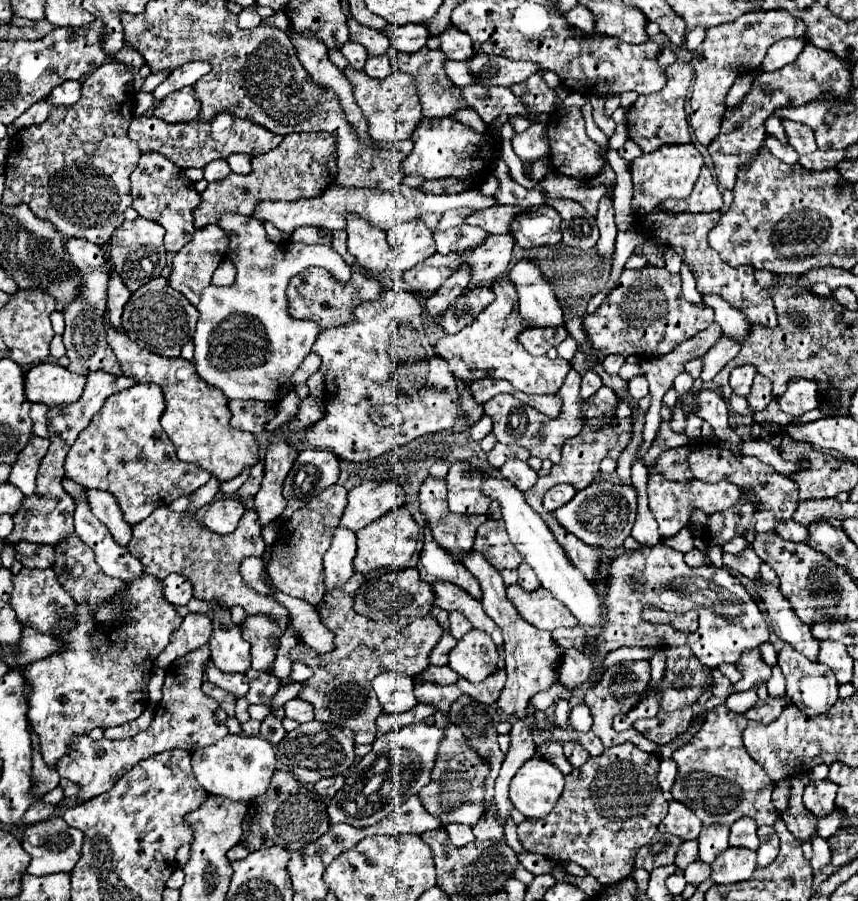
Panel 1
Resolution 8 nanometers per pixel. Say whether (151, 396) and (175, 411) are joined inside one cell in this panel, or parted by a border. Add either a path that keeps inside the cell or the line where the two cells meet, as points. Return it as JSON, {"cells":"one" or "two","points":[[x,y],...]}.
{"cells":"two","points":[[137,383],[154,383],[160,386],[165,398],[165,410],[160,418],[162,428],[172,441],[178,458],[184,462],[194,463]]}

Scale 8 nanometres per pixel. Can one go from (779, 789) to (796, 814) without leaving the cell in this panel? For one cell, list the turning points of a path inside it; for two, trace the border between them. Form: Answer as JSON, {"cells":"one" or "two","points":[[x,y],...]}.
{"cells":"two","points":[[781,813],[784,812],[784,810],[787,810],[788,806],[790,806],[791,784],[789,779]]}

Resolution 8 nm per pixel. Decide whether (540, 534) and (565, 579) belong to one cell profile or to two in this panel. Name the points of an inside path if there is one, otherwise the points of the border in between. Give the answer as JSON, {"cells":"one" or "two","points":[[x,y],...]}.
{"cells":"one","points":[[556,575]]}

